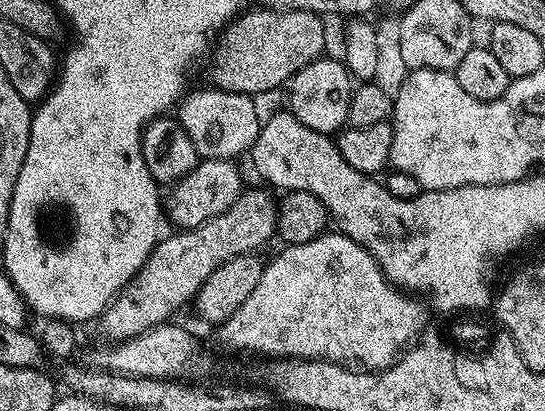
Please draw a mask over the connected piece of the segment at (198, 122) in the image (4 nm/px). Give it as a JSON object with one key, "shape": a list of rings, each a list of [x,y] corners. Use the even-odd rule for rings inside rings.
{"shape":[[[192,88],[178,102],[178,124],[189,135],[189,139],[195,150],[199,152],[200,158],[238,158],[238,153],[245,152],[250,145],[252,148],[259,140],[259,130],[261,128],[259,109],[251,102],[254,100],[246,93],[230,93],[224,89],[206,88],[195,90]]]}

